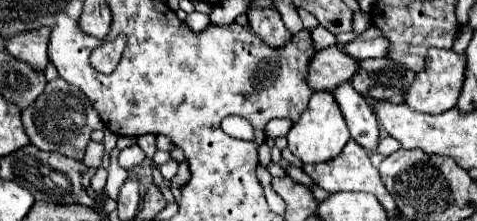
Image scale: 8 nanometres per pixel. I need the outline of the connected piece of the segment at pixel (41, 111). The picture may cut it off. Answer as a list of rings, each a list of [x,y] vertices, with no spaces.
[[[63,79],[49,81],[39,99],[31,107],[23,109],[23,127],[35,147],[43,151],[55,151],[77,161],[83,159],[87,143],[91,141],[91,137],[85,135],[85,123],[103,123],[103,121],[99,119],[99,113],[93,109],[83,91],[75,85],[65,83]]]

